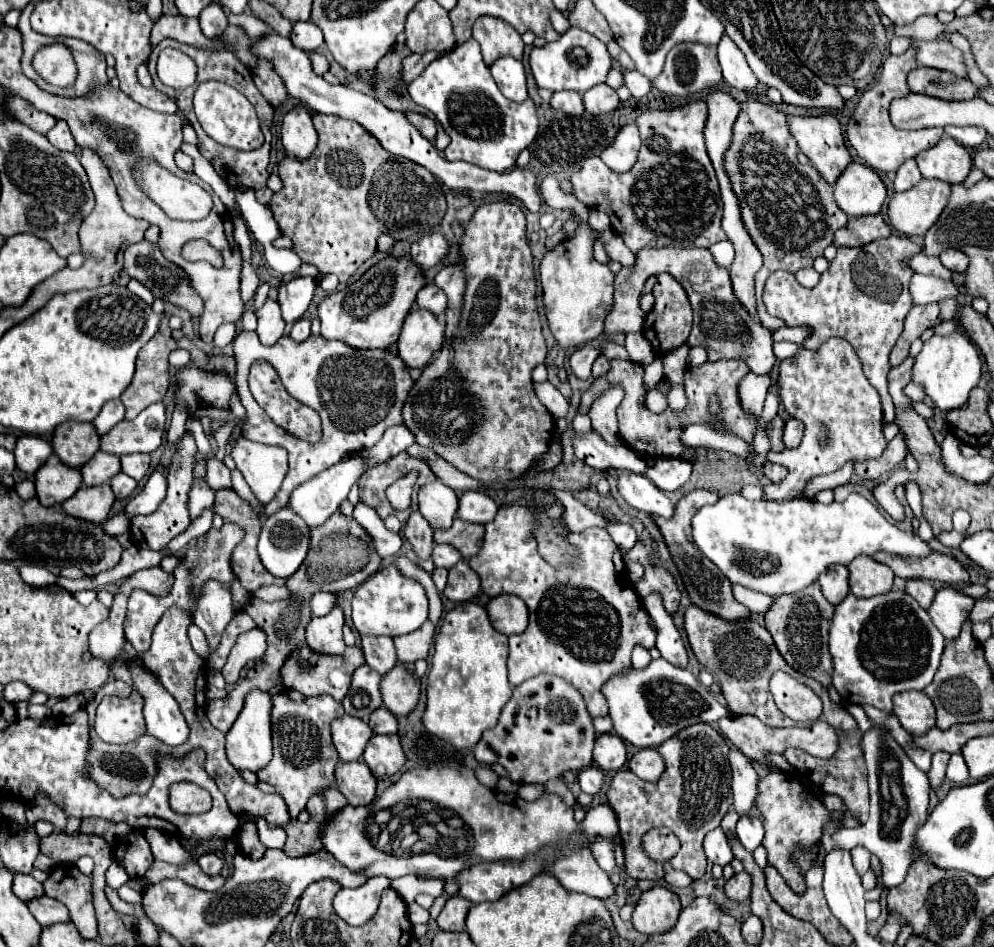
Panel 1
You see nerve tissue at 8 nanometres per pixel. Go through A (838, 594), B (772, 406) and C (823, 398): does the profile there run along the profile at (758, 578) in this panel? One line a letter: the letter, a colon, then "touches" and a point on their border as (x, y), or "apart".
A: touches (831, 565)
B: apart
C: touches (783, 500)

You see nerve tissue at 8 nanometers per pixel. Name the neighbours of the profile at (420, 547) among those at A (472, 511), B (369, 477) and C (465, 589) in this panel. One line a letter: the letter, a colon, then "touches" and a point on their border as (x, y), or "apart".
A: apart
B: touches (409, 516)
C: apart

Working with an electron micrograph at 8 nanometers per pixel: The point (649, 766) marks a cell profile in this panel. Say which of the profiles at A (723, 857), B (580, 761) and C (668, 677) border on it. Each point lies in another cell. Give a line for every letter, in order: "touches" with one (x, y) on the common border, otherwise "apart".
A: apart
B: apart
C: touches (647, 747)

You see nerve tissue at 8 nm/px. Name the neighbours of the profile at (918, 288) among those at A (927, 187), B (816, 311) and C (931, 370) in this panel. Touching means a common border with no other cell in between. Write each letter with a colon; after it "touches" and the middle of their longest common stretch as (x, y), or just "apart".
A: apart
B: touches (909, 291)
C: apart

